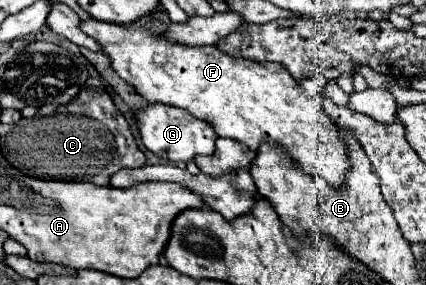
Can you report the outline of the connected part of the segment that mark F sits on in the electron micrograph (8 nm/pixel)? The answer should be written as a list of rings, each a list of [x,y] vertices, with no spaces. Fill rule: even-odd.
[[[90,18],[80,22],[80,28],[102,46],[102,52],[106,52],[106,56],[110,56],[114,72],[122,80],[132,84],[134,90],[148,102],[162,102],[184,108],[192,116],[208,122],[218,136],[242,142],[250,150],[258,150],[258,144],[262,140],[278,140],[278,144],[282,144],[290,152],[290,156],[300,164],[304,172],[324,178],[334,188],[342,184],[350,162],[338,136],[338,126],[324,112],[322,100],[318,96],[310,98],[302,88],[298,88],[298,82],[280,64],[258,64],[254,60],[230,56],[218,46],[184,46],[168,40],[164,34],[152,34],[144,26],[132,28],[120,24],[92,22]]]

